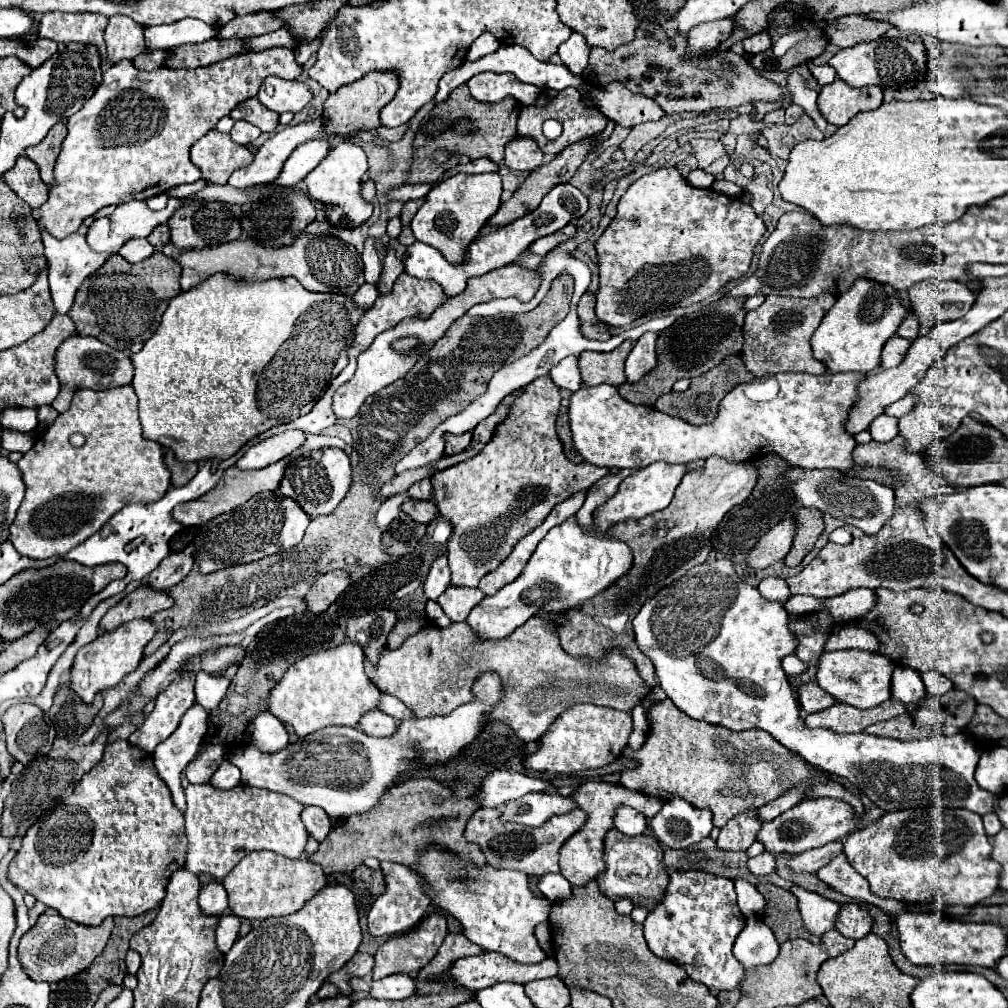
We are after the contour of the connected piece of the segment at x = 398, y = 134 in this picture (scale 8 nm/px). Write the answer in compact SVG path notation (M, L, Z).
M408 122L402 124L402 126L396 126L396 128L386 128L386 126L378 126L378 128L376 128L378 136L384 138L384 140L388 140L388 142L400 140L400 138L406 134L406 130L408 130Z

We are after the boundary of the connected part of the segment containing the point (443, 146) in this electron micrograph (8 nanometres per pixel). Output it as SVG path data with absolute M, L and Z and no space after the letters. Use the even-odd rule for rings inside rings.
M462 84L458 86L446 102L438 104L428 116L422 120L422 126L416 134L414 140L414 164L412 164L412 172L408 174L408 182L410 184L418 184L418 182L438 182L440 176L452 168L456 162L456 154L468 154L472 160L474 158L490 158L492 162L500 164L504 158L504 148L510 140L516 138L516 120L520 114L520 104L514 98L504 98L500 102L488 104L488 102L478 102L470 96L468 86ZM442 120L442 124L440 124ZM460 120L468 120L470 122L470 132L464 134L458 128ZM438 150L448 150L450 158L444 164L436 164L434 162L434 152Z

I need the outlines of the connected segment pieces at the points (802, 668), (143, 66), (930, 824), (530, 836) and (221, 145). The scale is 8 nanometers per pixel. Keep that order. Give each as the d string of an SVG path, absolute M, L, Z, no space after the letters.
M786 656L784 660L782 660L782 666L784 666L784 672L790 676L790 678L794 678L794 676L800 676L800 674L804 674L806 670L808 670L808 664L806 662L802 662L798 656Z
M146 50L140 56L136 56L132 62L138 70L156 70L162 66L164 58L166 58L166 50Z
M930 806L884 814L866 828L850 834L844 844L844 854L850 860L852 868L868 880L872 894L880 898L894 898L904 904L928 902L936 898L946 904L974 906L998 890L998 880L1002 872L1000 864L990 858L992 844L984 832L982 816L964 808Z
M480 808L466 826L466 840L478 844L482 852L486 854L486 862L494 868L506 868L506 870L522 870L528 876L544 876L548 872L560 872L558 868L558 852L562 844L576 834L584 824L586 824L588 814L582 812L580 808L576 812L568 812L562 816L554 816L548 822L544 822L538 828L506 822L502 824L500 820L500 810L498 808Z
M210 130L190 150L192 164L202 172L202 178L214 184L226 184L230 174L254 158L246 146L232 142L230 134Z

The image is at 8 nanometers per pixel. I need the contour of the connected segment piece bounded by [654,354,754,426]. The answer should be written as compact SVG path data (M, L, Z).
M736 354L736 356L730 356L726 360L722 360L722 364L718 364L716 368L712 368L710 372L690 380L690 388L684 390L684 392L668 392L664 394L662 398L656 400L654 408L664 412L664 414L670 414L670 416L676 416L676 418L682 418L694 426L700 426L700 424L708 424L710 420L714 420L716 412L718 412L718 404L720 400L736 386L736 384L742 384L742 382L748 382L752 380L754 376L746 370L742 358Z

